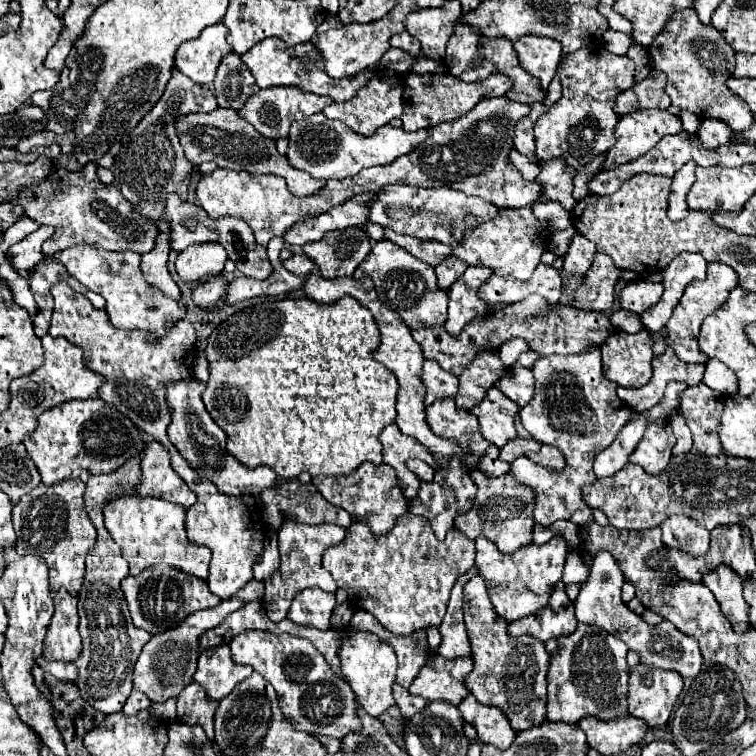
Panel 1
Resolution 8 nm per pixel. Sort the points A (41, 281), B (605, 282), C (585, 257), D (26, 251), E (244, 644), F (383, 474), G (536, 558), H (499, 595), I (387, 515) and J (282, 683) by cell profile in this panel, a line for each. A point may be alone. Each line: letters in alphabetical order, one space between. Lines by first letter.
A
B
C
D
E J
F I
G H

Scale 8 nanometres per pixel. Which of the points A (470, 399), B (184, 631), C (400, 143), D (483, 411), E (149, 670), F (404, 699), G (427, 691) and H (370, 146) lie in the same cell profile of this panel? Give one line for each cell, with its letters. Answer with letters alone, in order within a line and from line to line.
A
B E
C H
D
F
G

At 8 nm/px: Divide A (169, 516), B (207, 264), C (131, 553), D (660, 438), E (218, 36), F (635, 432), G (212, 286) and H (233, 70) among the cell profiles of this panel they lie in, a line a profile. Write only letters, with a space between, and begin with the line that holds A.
A C
B
D
E
F
G
H

